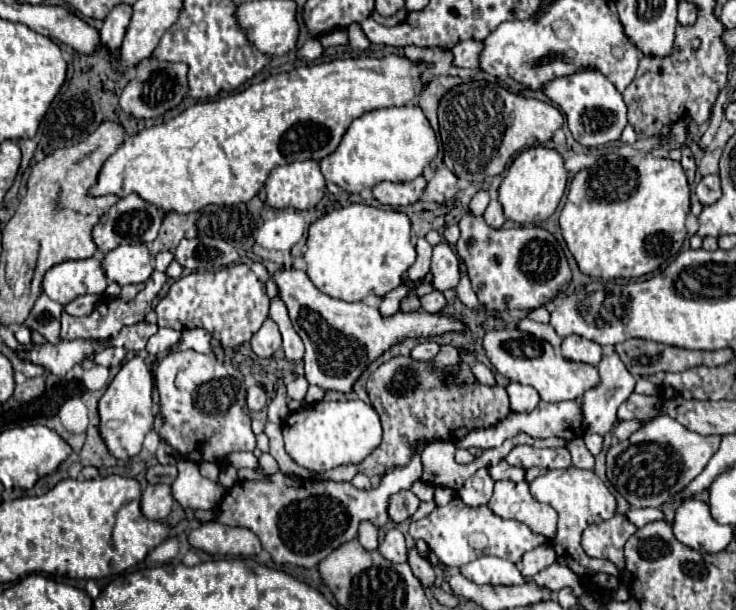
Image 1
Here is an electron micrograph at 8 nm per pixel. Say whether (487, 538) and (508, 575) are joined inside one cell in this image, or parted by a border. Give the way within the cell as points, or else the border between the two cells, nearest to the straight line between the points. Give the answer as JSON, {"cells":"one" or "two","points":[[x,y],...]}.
{"cells":"two","points":[[460,569],[465,564],[475,560],[475,558],[486,555],[498,556],[499,558],[510,560],[519,566]]}

